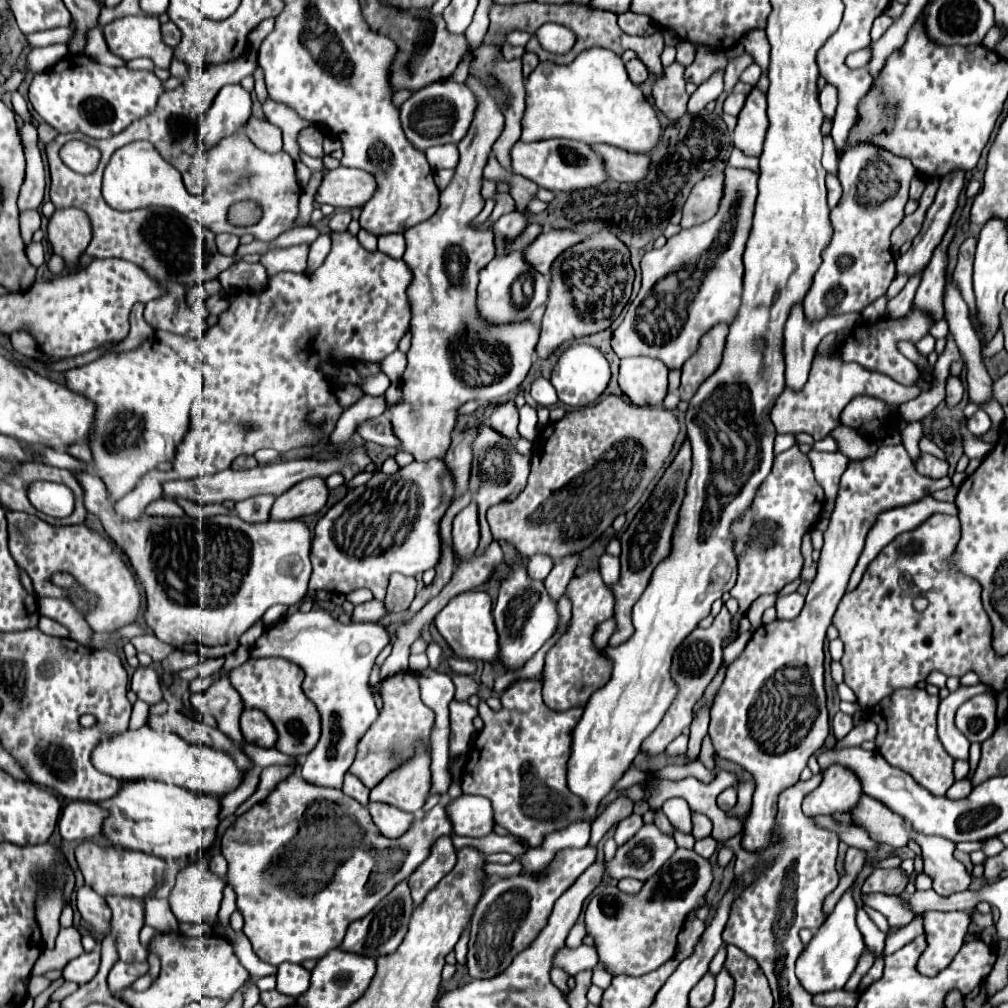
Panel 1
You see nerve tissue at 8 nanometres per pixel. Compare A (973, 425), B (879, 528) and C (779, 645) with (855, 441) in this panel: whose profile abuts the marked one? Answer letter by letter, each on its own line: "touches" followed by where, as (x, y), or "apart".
A: apart
B: apart
C: touches (867, 456)

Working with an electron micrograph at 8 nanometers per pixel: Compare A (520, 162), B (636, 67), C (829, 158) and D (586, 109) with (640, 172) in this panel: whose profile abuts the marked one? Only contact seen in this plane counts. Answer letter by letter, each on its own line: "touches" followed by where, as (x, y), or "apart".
A: touches (603, 161)
B: apart
C: apart
D: touches (620, 148)

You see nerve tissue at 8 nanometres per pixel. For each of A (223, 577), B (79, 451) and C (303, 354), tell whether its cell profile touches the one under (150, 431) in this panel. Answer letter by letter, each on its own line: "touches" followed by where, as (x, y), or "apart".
A: touches (104, 484)
B: touches (92, 453)
C: touches (179, 357)

